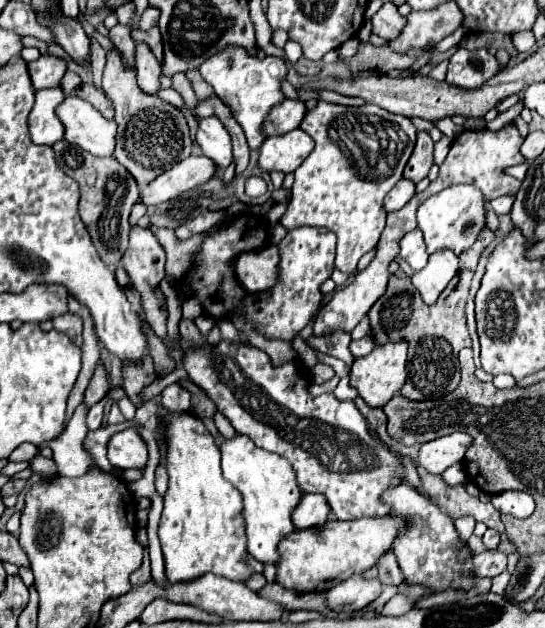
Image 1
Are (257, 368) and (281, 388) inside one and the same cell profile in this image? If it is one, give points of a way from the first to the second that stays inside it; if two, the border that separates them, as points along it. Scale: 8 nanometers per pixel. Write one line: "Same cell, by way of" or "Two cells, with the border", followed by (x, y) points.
Same cell, by way of (265, 382)

